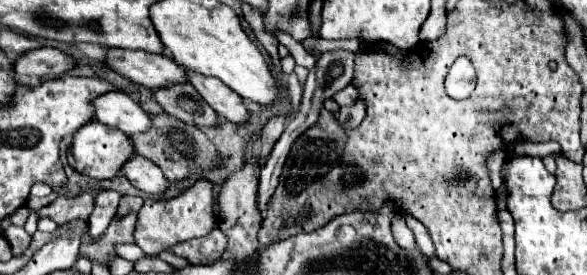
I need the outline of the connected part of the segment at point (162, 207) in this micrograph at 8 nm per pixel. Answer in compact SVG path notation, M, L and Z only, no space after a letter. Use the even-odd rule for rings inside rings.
M199 180L195 182L187 192L181 196L175 196L171 200L153 200L147 198L141 210L137 212L137 226L135 226L135 244L149 256L157 256L163 250L169 250L171 246L207 236L215 228L215 198L211 182Z

